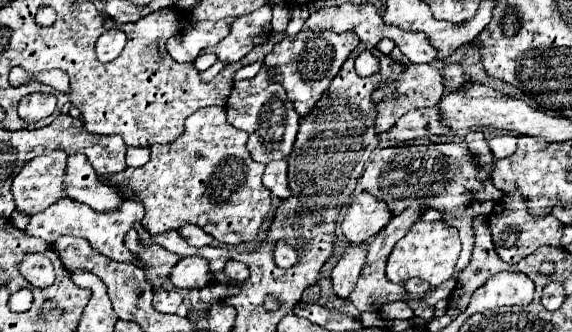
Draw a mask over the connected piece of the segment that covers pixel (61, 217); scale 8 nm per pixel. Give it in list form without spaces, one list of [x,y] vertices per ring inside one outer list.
[[[60,198],[60,202],[54,202],[52,206],[48,206],[48,210],[42,210],[40,214],[30,216],[26,234],[42,238],[48,244],[52,244],[62,234],[80,236],[80,238],[86,238],[96,252],[100,252],[116,262],[130,262],[130,264],[144,268],[144,262],[134,252],[130,252],[124,244],[126,232],[132,230],[134,224],[138,224],[142,220],[142,216],[144,216],[144,206],[136,200],[124,200],[124,206],[120,206],[120,210],[110,210],[110,212],[100,214],[96,210],[90,210],[90,206],[84,206],[82,202],[76,202],[70,198]]]

